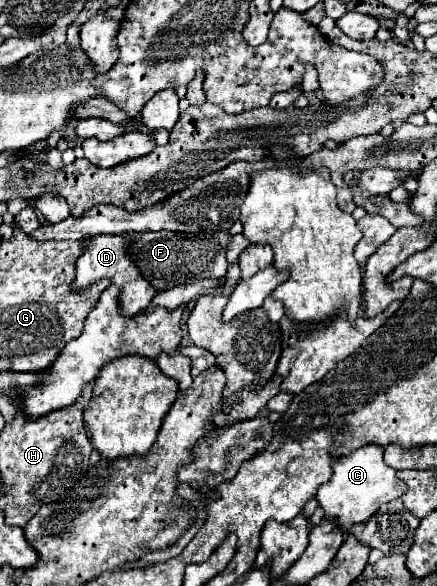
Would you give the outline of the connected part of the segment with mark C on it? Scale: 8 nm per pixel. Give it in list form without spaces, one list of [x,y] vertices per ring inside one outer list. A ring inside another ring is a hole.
[[[366,444],[346,456],[336,456],[332,460],[332,470],[332,478],[318,488],[316,498],[326,514],[334,516],[346,532],[350,526],[366,522],[380,508],[380,504],[396,500],[406,492],[406,484],[398,480],[396,470],[384,462],[384,448],[378,444]]]

